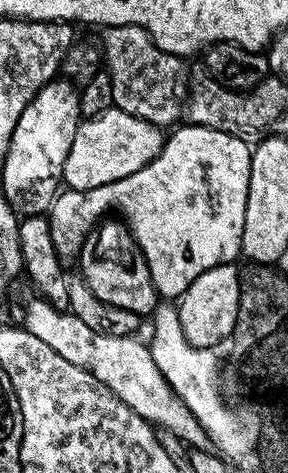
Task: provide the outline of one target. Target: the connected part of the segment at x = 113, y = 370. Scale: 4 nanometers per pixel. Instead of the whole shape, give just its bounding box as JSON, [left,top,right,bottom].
[22,298,208,450]

